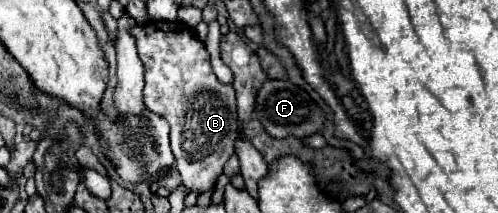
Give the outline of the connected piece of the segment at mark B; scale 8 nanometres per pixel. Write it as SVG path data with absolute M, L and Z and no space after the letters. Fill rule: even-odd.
M150 20L144 26L136 26L132 30L138 46L138 56L144 62L146 70L146 86L144 86L144 104L150 112L160 114L170 124L170 144L176 158L176 168L182 174L182 182L188 192L204 194L214 188L218 176L222 174L224 164L234 154L234 140L238 134L238 118L236 118L236 98L234 88L222 84L212 72L210 54L204 44L194 38L196 34L182 22L154 22Z

